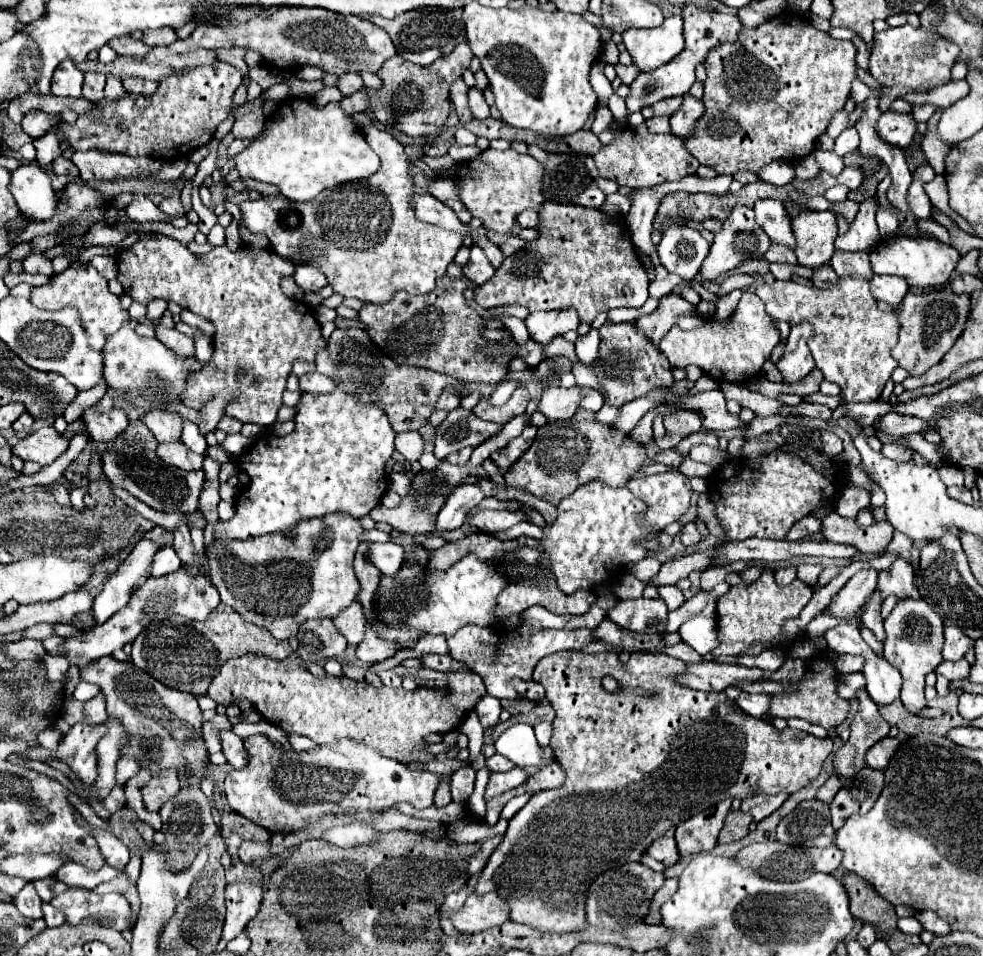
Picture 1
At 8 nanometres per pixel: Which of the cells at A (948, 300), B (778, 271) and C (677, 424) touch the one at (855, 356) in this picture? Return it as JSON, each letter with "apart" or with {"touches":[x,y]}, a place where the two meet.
{"A":{"touches":[897,339]},"B":{"touches":[783,280]},"C":"apart"}

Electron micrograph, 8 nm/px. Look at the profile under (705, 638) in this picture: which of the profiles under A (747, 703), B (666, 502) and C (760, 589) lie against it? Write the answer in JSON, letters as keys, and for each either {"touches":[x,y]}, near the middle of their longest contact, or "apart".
{"A":"apart","B":"apart","C":{"touches":[717,634]}}

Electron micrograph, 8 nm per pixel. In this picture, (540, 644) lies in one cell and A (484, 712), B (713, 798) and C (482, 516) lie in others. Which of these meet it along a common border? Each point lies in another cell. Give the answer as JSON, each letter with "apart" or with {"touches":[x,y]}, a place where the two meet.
{"A":{"touches":[493,696]},"B":{"touches":[551,654]},"C":"apart"}

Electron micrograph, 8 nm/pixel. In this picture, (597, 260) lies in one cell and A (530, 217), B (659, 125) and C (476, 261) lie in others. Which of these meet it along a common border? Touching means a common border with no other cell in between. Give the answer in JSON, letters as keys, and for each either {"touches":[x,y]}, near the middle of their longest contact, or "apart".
{"A":{"touches":[539,218]},"B":"apart","C":{"touches":[487,280]}}

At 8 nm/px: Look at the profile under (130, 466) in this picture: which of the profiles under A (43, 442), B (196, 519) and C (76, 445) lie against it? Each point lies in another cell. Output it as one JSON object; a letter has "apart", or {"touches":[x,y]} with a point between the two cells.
{"A":"apart","B":{"touches":[190,512]},"C":"apart"}

